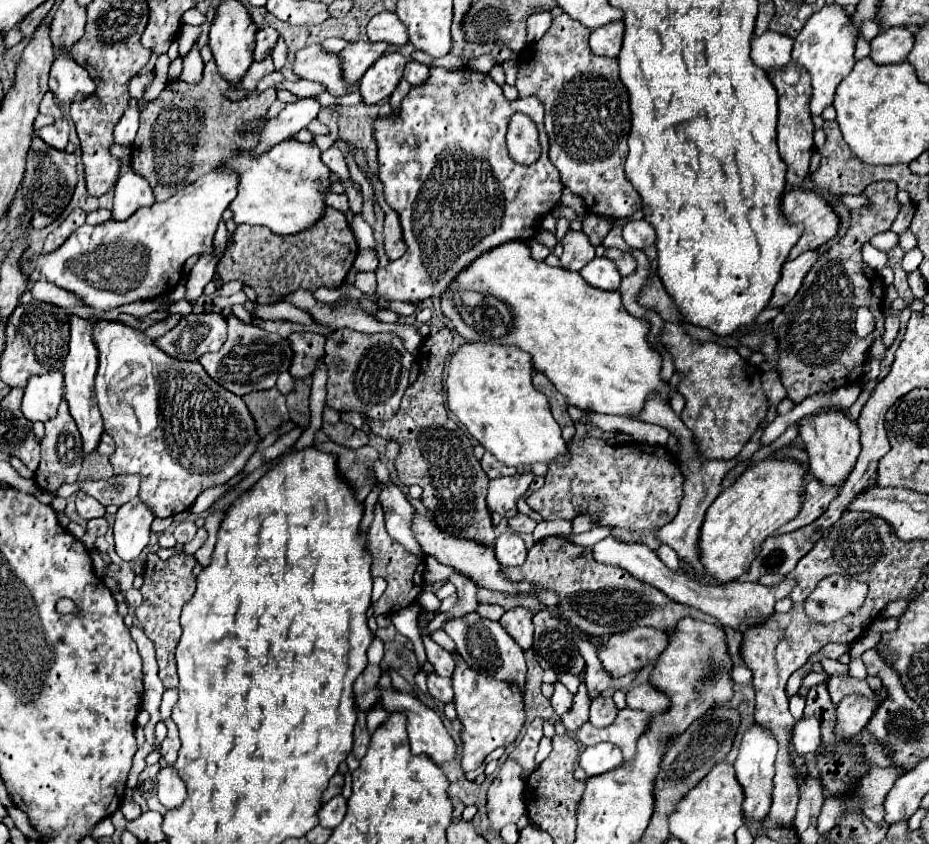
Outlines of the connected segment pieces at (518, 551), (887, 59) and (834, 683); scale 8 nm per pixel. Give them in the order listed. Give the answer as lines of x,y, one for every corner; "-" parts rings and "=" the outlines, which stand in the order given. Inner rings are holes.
503,533
495,541
495,557
503,567
513,567
513,565
523,565
527,557
527,547
521,535
517,533
=
889,27
883,29
869,45
871,53
869,57
877,65
889,65
889,63
901,63
907,59
909,51
913,49
913,33
905,27
=
833,675
829,679
829,693
831,693
833,703
839,703
845,695
851,695
851,693
867,695
869,691
871,691
871,687
867,685
867,681
857,681
857,679
839,677
839,675

